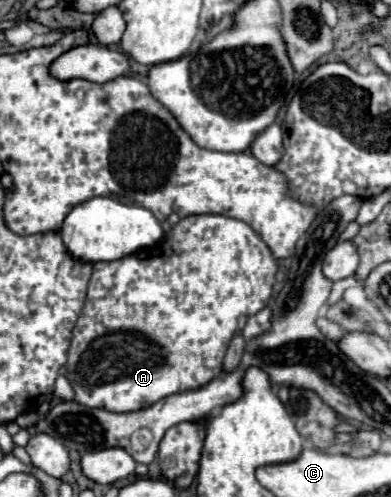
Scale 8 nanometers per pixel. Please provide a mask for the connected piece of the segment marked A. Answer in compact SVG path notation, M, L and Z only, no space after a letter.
M217 214L187 216L171 228L171 232L165 236L165 244L159 244L157 254L159 256L149 256L145 260L141 260L137 256L125 256L125 258L113 260L113 262L95 262L93 276L91 276L89 290L87 290L87 300L85 300L83 312L75 324L75 332L73 332L71 348L69 348L69 360L67 360L67 380L71 382L71 386L75 390L75 400L79 404L89 406L89 408L105 408L109 412L133 412L133 410L147 408L165 396L185 392L185 390L197 390L197 388L209 384L213 378L217 378L221 374L221 362L223 362L223 356L227 352L227 346L229 346L233 334L241 334L247 318L257 314L259 310L263 310L273 294L277 260L273 258L269 246L263 242L261 234L257 234L249 224L245 224L241 220L217 216Z

